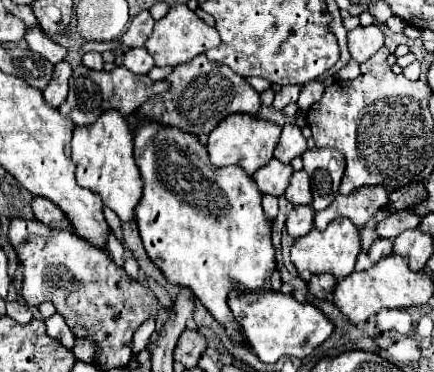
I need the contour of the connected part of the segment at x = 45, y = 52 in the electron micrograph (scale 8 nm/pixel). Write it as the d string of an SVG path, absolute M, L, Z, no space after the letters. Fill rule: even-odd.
M39 24L33 26L33 30L27 30L27 34L25 34L25 42L29 44L29 48L31 48L33 52L41 54L43 58L47 58L47 60L53 62L53 64L61 62L61 60L65 58L65 54L67 54L67 50L65 50L63 46L55 44L55 42L41 30Z

